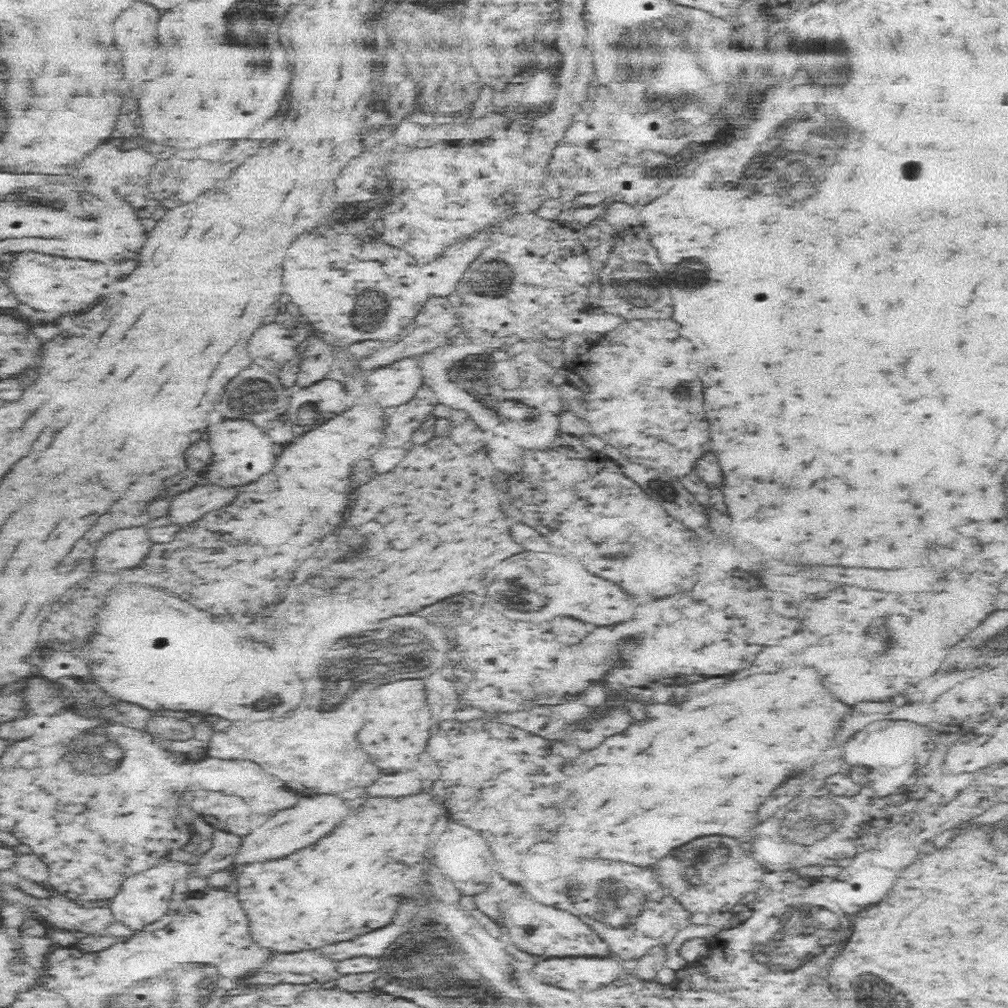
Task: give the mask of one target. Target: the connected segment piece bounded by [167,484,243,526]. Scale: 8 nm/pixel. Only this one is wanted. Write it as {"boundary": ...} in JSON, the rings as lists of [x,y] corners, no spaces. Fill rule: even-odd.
{"boundary":[[[200,484],[191,491],[179,494],[172,504],[167,520],[180,526],[192,524],[207,514],[228,506],[240,496],[243,487],[216,487]]]}

